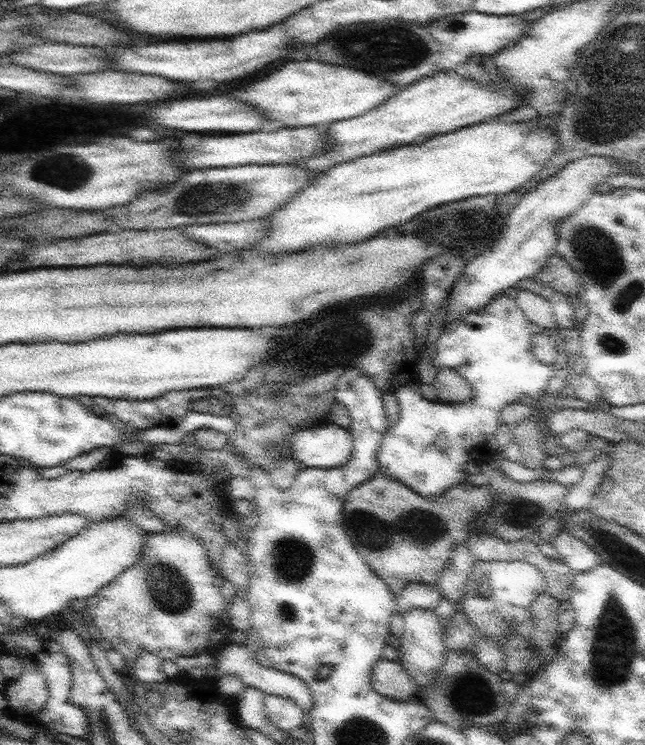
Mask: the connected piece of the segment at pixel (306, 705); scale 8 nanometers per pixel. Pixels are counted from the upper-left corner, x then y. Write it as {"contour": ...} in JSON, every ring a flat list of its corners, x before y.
{"contour":[[226,644,215,654,215,657,214,666,217,666,217,670,220,670,217,678,220,678,222,675,236,675,246,683,246,686,256,685,256,687,264,691,265,695,276,694,295,700,307,717,312,712,314,697,312,697,312,691,310,691,308,683,304,683,302,679,294,675,272,668,262,659,256,659,257,656,248,650,246,645]]}

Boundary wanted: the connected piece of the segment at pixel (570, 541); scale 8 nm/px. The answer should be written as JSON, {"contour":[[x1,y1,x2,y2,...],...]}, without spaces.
{"contour":[[567,531,561,532,552,543,563,562,576,574,588,572,598,565,598,553,586,541,570,535]]}

